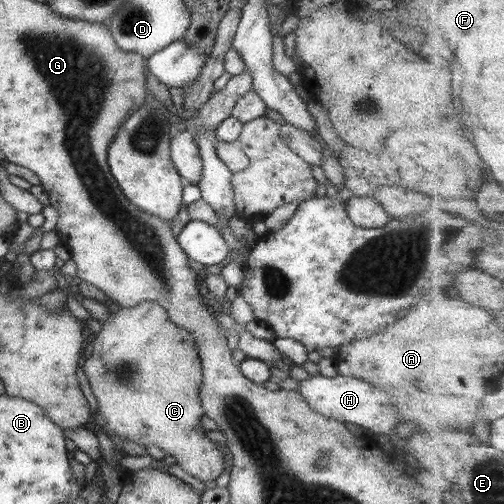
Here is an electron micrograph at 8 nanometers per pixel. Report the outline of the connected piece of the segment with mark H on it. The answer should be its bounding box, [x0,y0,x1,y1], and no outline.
[296,374,399,434]

